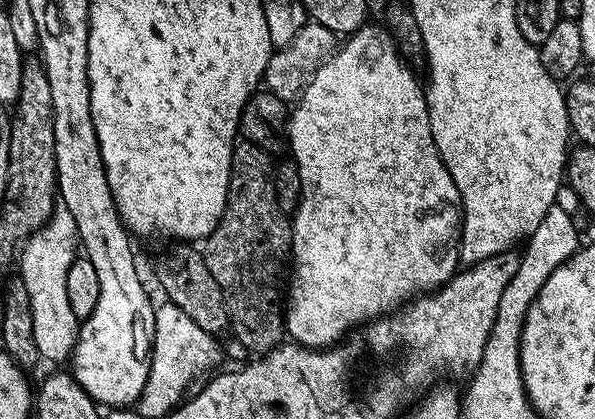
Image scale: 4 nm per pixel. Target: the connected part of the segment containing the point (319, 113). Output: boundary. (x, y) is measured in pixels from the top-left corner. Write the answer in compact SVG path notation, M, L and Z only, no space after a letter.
M368 24L358 30L356 34L350 35L346 39L347 42L338 47L335 53L327 59L323 65L315 69L314 74L311 75L311 81L303 87L297 101L294 103L293 109L289 114L289 125L287 127L287 137L289 139L289 154L290 157L297 164L297 168L300 170L301 178L301 194L299 206L293 213L293 217L290 219L291 223L291 249L289 251L289 274L291 270L291 294L289 290L289 305L285 310L285 330L289 335L292 343L308 348L326 348L328 346L336 345L340 340L347 337L348 333L376 318L382 318L390 315L392 312L400 309L404 304L411 301L420 292L430 292L432 290L438 290L440 286L443 286L455 273L460 269L461 263L459 260L459 243L461 241L461 227L463 224L463 205L461 204L461 196L457 192L457 184L453 184L453 176L449 176L449 172L445 168L445 164L441 160L441 156L437 152L435 147L435 141L433 140L433 128L429 124L429 112L427 111L427 96L424 87L419 86L419 82L415 79L415 74L406 66L404 55L399 53L399 48L395 44L395 39L391 37L386 28L382 25L374 26L374 24Z

